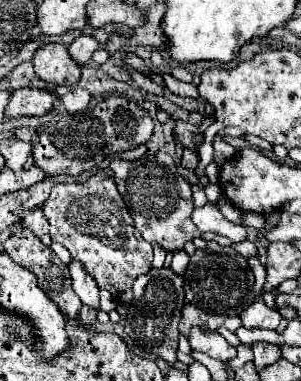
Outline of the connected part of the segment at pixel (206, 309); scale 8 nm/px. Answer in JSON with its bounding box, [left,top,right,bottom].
[179,241,255,337]

